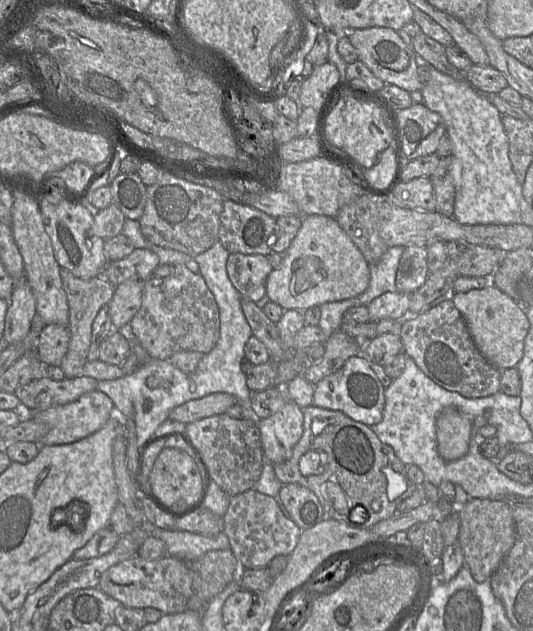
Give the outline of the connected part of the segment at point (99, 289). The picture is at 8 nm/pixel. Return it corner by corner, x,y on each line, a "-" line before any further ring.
60,268
63,289
66,293
69,306
68,329
70,341
68,350
61,362
61,369
66,378
82,376
82,369
87,362
87,354
91,344
92,325
100,309
110,302
114,295
113,286
102,275
83,279
73,275
69,270

